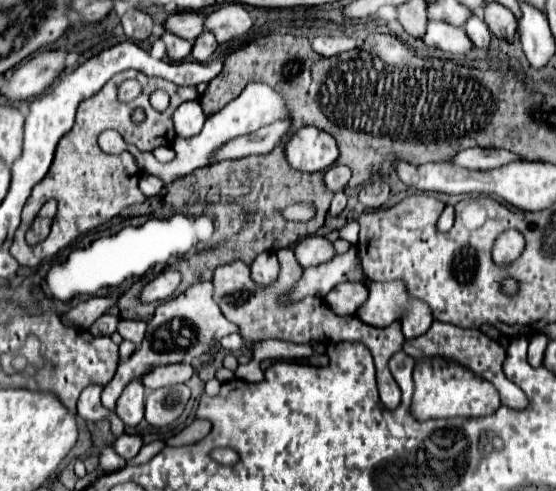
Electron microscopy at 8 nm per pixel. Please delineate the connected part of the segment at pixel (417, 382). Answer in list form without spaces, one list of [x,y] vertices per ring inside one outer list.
[[[422,357],[414,367],[414,397],[410,413],[418,421],[438,419],[438,417],[482,417],[490,415],[500,407],[498,391],[486,379],[474,375],[470,369],[446,361],[446,357]]]

